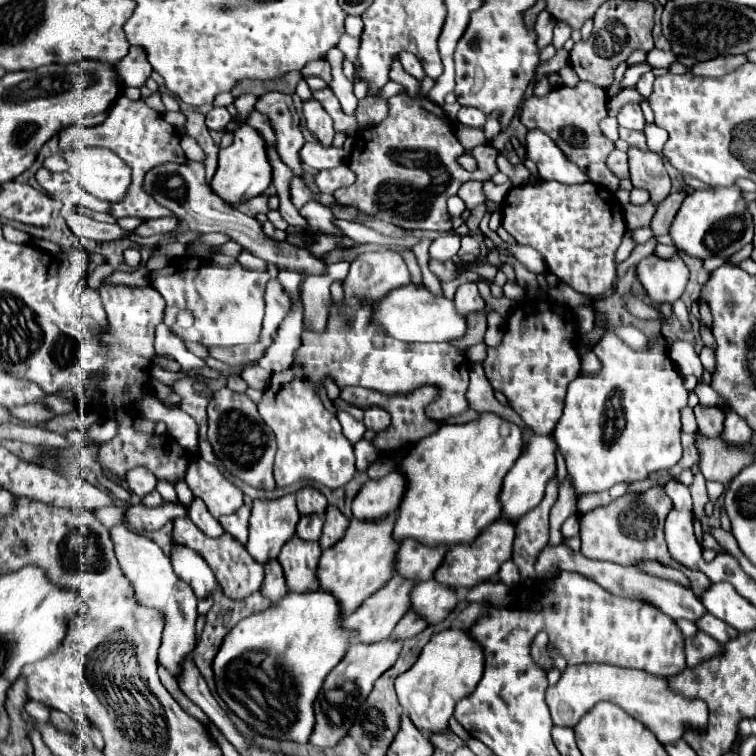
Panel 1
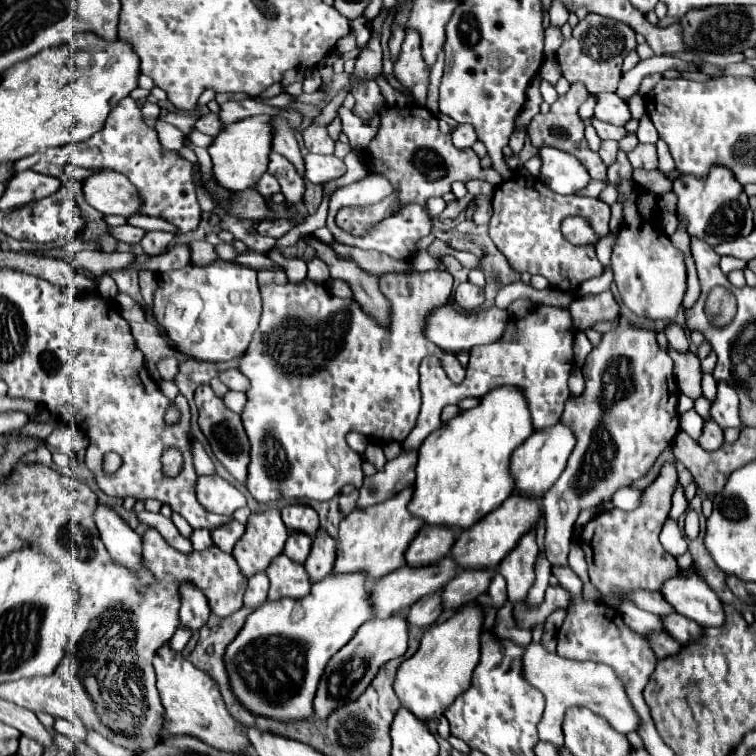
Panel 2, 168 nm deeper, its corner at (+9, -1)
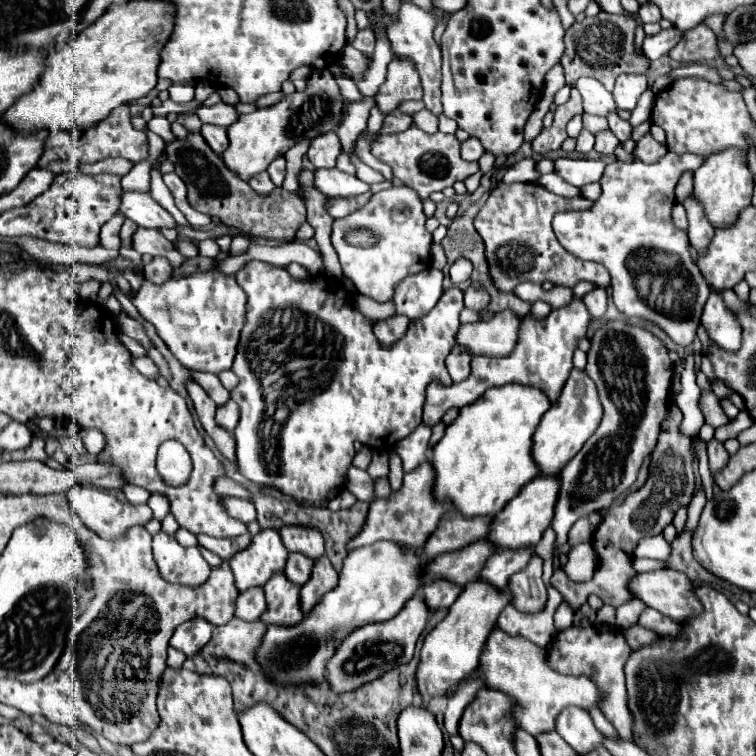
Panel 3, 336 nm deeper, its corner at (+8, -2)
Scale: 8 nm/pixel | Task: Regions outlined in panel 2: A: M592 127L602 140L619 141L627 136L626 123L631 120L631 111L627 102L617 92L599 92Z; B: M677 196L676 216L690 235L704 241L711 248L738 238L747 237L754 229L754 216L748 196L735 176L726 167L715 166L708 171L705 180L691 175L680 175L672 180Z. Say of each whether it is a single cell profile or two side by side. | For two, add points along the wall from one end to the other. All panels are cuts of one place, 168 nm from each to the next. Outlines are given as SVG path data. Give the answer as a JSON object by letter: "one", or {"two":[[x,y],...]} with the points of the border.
{"A":{"two":[[595,118],[610,124],[623,126]]},"B":"one"}

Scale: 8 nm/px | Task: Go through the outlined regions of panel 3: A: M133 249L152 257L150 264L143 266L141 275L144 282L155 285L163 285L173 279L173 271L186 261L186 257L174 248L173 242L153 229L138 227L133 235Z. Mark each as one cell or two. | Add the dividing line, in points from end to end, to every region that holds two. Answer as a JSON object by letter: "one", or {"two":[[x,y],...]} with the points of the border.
{"A":{"two":[[152,257],[157,255],[165,257],[173,270]]}}

